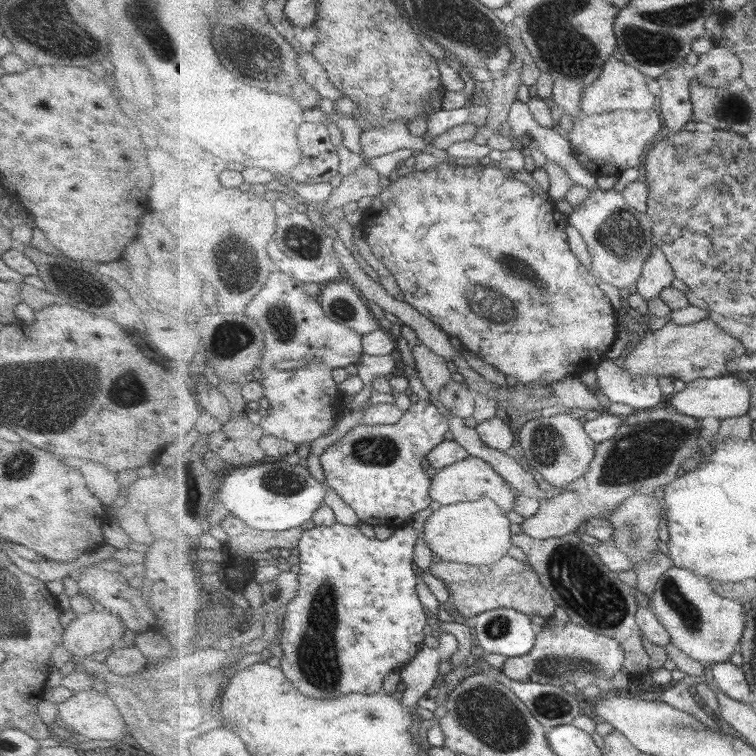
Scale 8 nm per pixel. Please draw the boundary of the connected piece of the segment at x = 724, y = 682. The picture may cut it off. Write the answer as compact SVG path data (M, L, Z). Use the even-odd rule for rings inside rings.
M730 661L715 663L712 674L719 690L735 700L745 703L749 694L753 694L746 672L742 667L735 666Z

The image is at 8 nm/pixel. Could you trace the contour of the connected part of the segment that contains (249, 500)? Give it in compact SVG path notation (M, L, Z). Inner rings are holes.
M265 460L230 469L230 473L222 479L222 485L216 493L217 502L229 510L230 514L235 514L237 518L245 520L249 526L257 530L283 532L299 528L305 522L313 520L315 513L323 507L327 490L321 482L315 480L315 476L311 475L311 468L300 466L298 463L288 464L287 460Z

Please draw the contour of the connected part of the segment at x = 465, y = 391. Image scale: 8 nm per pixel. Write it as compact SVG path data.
M451 380L441 389L439 403L444 411L449 411L461 418L469 418L475 414L476 395L468 384Z

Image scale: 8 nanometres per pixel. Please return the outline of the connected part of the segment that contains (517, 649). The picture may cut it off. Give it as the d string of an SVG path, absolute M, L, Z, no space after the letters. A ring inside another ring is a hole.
M498 608L482 612L475 617L471 624L476 632L478 644L487 653L502 654L507 658L522 657L529 654L537 644L538 629L535 627L532 617L515 610L515 608L512 610Z

